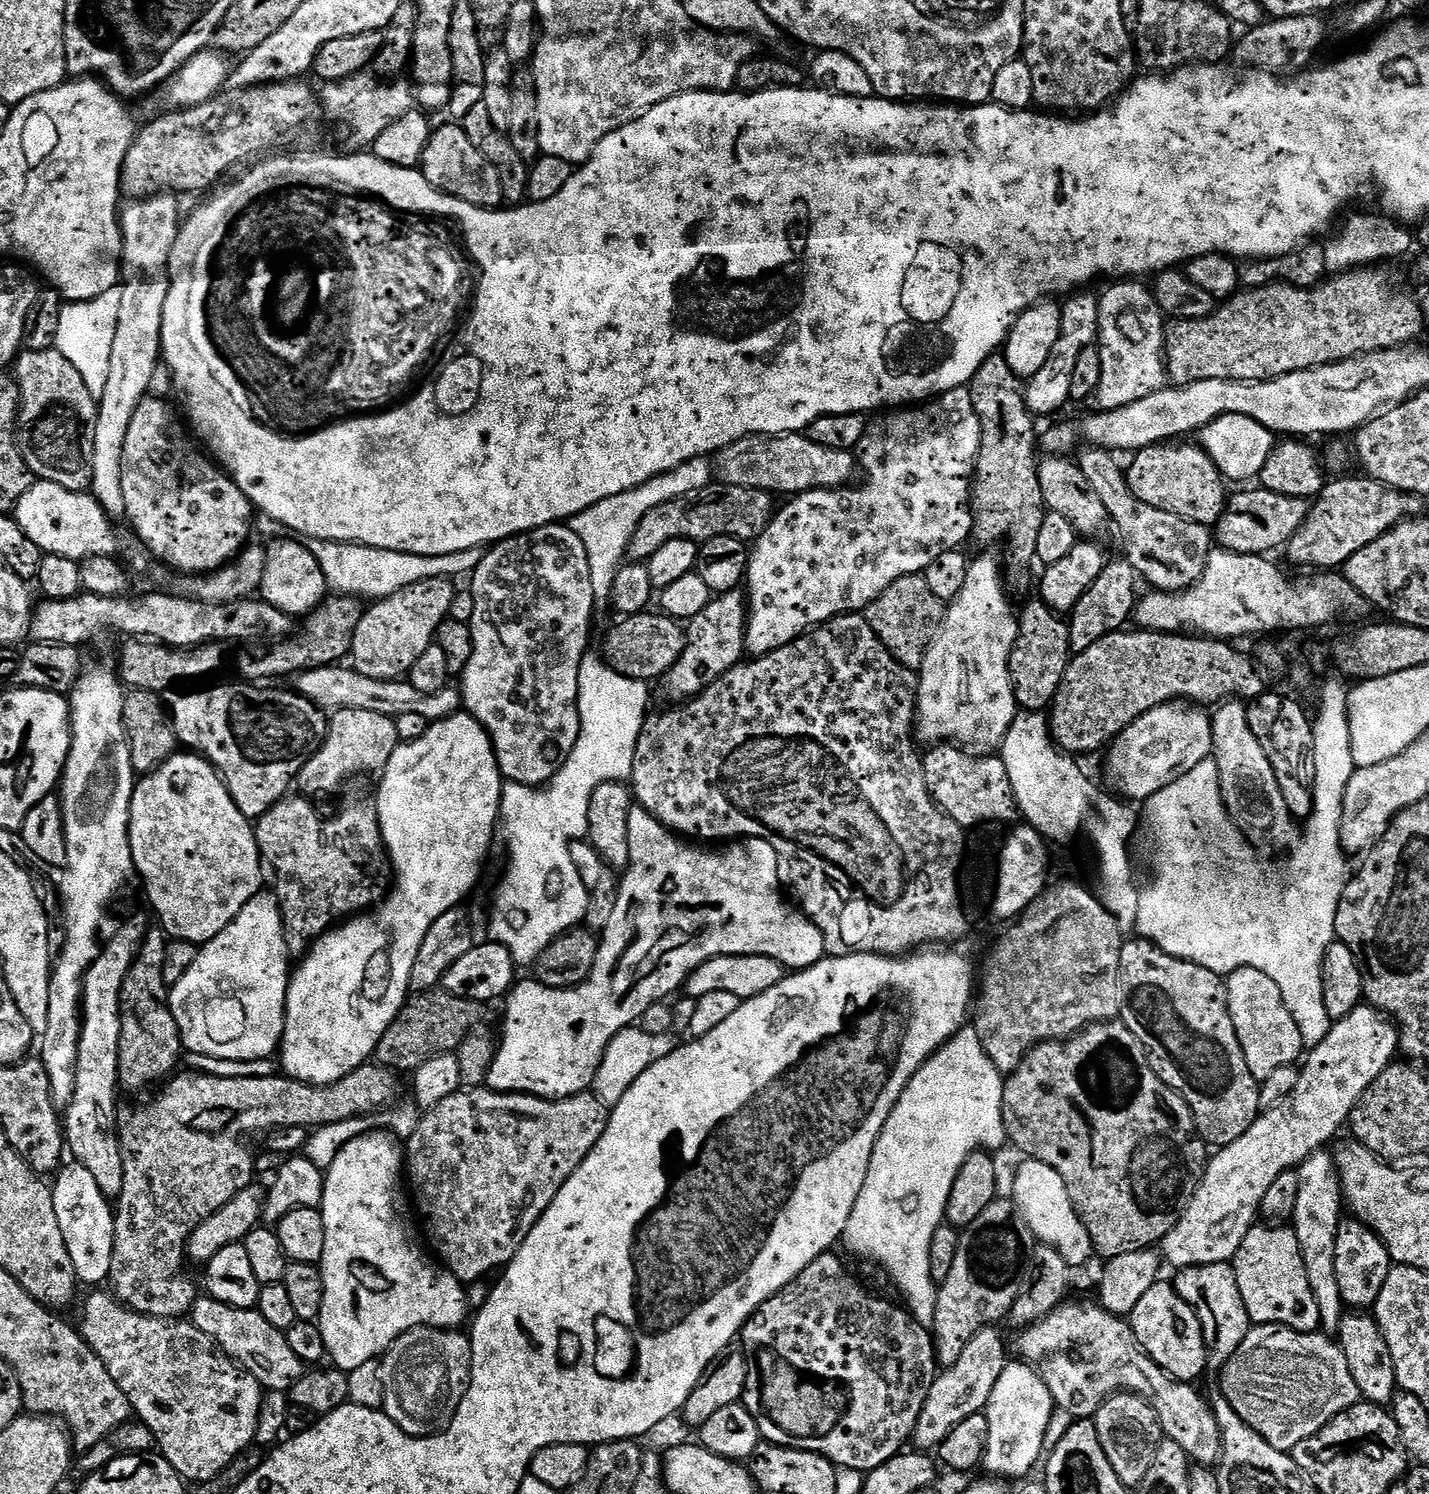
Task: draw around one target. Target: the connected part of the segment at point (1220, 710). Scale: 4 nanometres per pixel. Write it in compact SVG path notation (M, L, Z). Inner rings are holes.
M1239 698L1225 700L1211 713L1212 754L1211 759L1218 766L1218 780L1224 802L1232 813L1244 837L1257 850L1276 848L1292 832L1294 817L1286 810L1278 778L1274 778L1274 766L1266 758L1254 730L1250 730L1250 718L1245 701Z

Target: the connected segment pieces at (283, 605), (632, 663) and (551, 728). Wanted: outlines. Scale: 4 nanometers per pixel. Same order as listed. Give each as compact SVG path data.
M299 539L276 540L266 548L266 570L262 574L262 582L258 593L259 599L265 600L290 618L307 617L319 604L324 603L330 589L325 574L319 566L317 558Z
M645 610L637 616L626 616L608 632L602 659L626 678L645 682L659 681L678 662L684 649L685 629L670 616L656 610Z
M563 523L548 524L544 528L535 528L532 532L523 532L511 536L509 540L501 540L485 551L481 564L470 576L470 591L474 594L474 618L471 622L474 650L470 654L470 662L459 677L458 691L462 697L463 711L473 716L488 732L492 740L492 748L496 752L496 761L500 767L501 777L505 781L524 784L526 787L538 788L547 785L555 778L555 774L566 763L568 755L574 750L580 733L580 711L578 710L578 674L580 663L584 661L588 648L588 635L592 632L592 611L598 607L594 594L594 585L590 583L590 558L586 558L586 546L582 546L582 538L574 534L570 526Z

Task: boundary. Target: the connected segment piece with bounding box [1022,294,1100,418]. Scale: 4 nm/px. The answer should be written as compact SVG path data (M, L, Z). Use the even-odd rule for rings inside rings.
M1072 294L1063 301L1060 309L1062 330L1058 334L1058 342L1054 342L1054 350L1050 350L1050 358L1046 358L1046 366L1042 366L1042 370L1038 370L1038 374L1034 374L1031 380L1023 385L1022 391L1024 394L1024 401L1028 407L1028 411L1032 413L1033 417L1041 418L1040 416L1052 416L1063 404L1067 405L1069 403L1070 382L1074 379L1074 366L1078 362L1078 357L1082 355L1082 350L1093 347L1093 345L1097 343L1100 335L1100 327L1098 326L1100 301L1095 295L1080 295L1084 294Z

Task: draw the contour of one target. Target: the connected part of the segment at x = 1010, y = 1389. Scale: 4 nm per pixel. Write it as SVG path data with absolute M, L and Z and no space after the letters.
M1023 1362L1005 1363L1002 1378L994 1386L994 1394L990 1394L986 1415L990 1422L990 1438L986 1442L983 1471L992 1478L1009 1478L1008 1476L1024 1476L1036 1463L1041 1463L1045 1455L1043 1440L1046 1438L1047 1427L1050 1426L1051 1416L1054 1411L1052 1395L1046 1390L1046 1382L1037 1374L1035 1368Z

